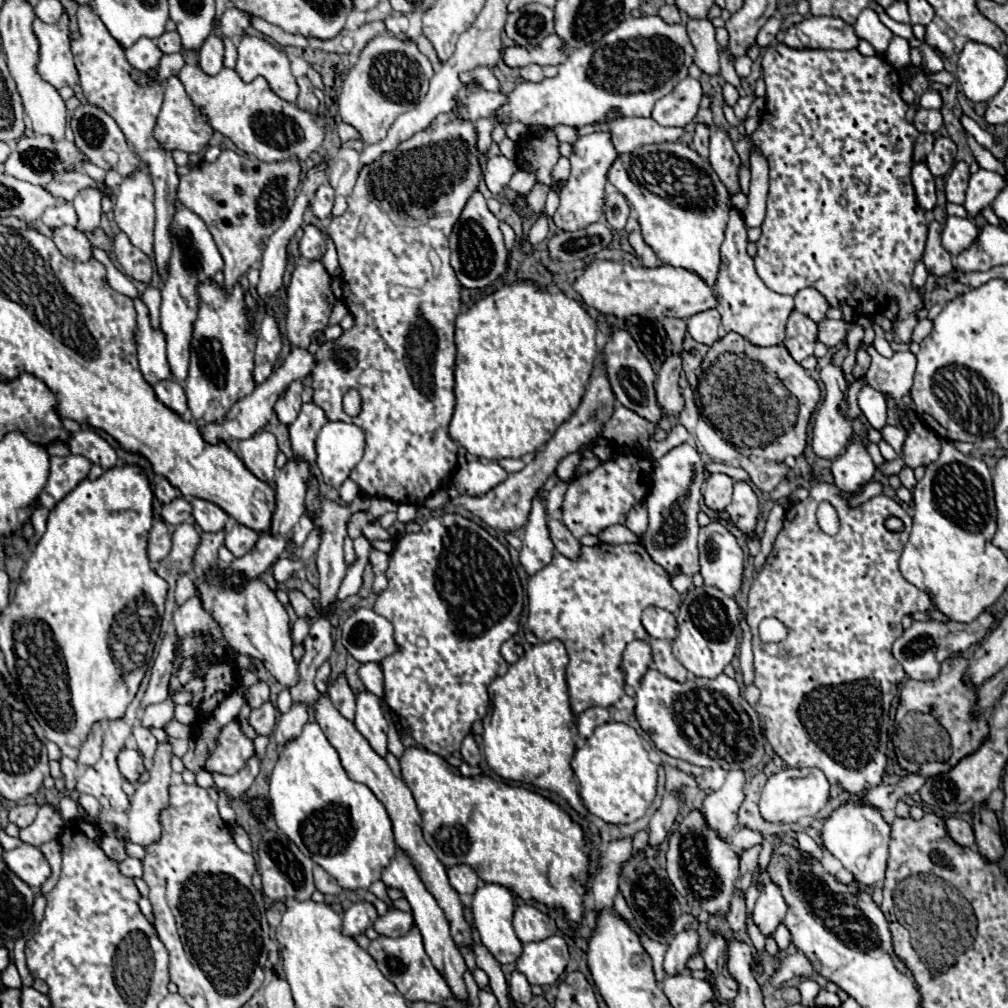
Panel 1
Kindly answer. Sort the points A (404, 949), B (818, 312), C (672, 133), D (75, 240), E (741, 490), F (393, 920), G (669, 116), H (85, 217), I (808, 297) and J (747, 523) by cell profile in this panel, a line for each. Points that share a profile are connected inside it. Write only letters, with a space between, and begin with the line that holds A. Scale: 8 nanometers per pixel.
A
B I
C
D
E J
F
G
H

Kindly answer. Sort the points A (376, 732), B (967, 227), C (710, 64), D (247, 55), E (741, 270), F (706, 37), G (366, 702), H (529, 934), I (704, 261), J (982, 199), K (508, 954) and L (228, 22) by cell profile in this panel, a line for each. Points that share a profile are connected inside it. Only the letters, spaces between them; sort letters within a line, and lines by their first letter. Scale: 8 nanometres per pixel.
A G
B
C F
D
E
H
I
J
K
L

